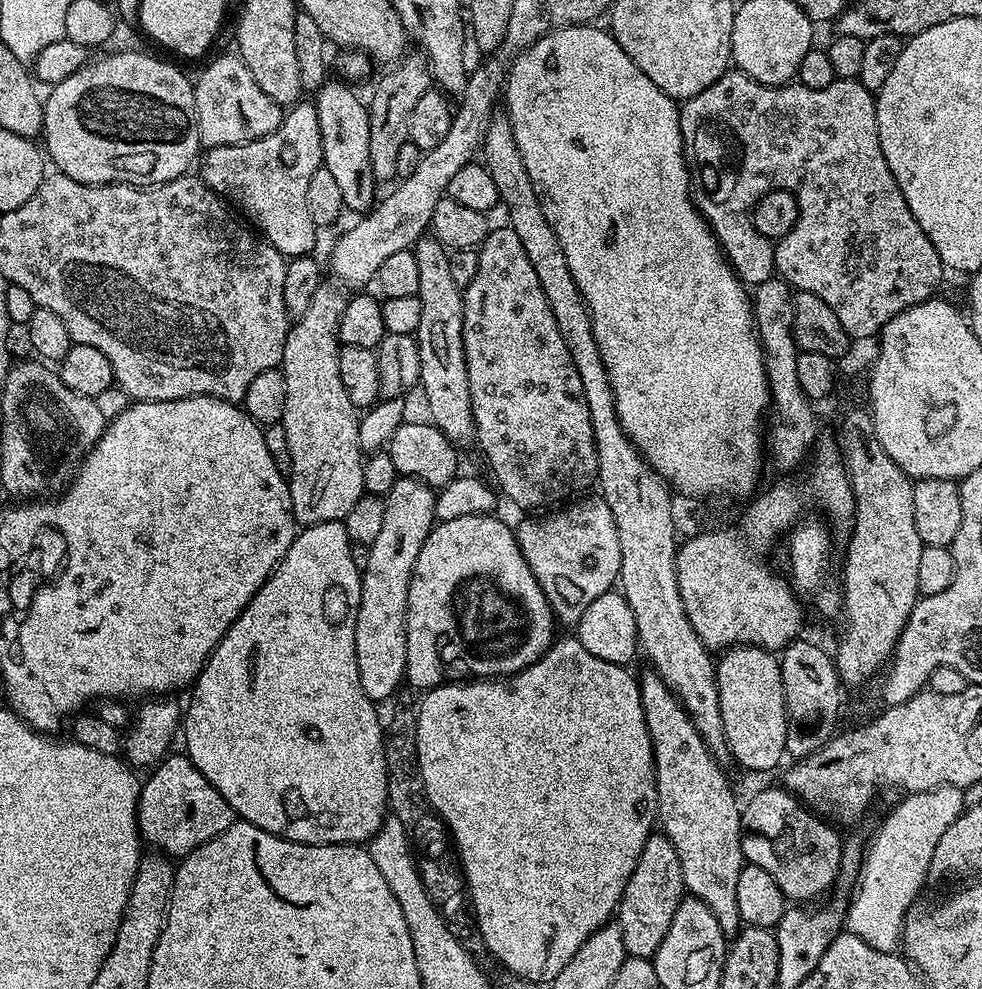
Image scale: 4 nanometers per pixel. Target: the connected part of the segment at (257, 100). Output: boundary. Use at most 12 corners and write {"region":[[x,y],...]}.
{"region":[[239,55],[195,77],[205,149],[262,139],[281,105]]}

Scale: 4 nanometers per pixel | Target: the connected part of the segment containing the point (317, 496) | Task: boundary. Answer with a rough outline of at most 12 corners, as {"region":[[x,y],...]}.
{"region":[[321,282],[284,343],[300,526],[366,495],[358,410],[338,374],[346,296]]}

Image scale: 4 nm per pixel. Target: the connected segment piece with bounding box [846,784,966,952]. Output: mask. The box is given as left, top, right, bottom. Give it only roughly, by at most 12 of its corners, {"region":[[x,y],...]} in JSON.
{"region":[[953,784],[914,792],[863,853],[847,931],[901,947],[934,846],[966,807]]}

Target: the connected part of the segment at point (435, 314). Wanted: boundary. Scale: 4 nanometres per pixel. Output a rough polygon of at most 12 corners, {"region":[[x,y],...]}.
{"region":[[416,241],[422,318],[414,333],[431,423],[476,435],[462,342],[464,294],[449,249]]}

